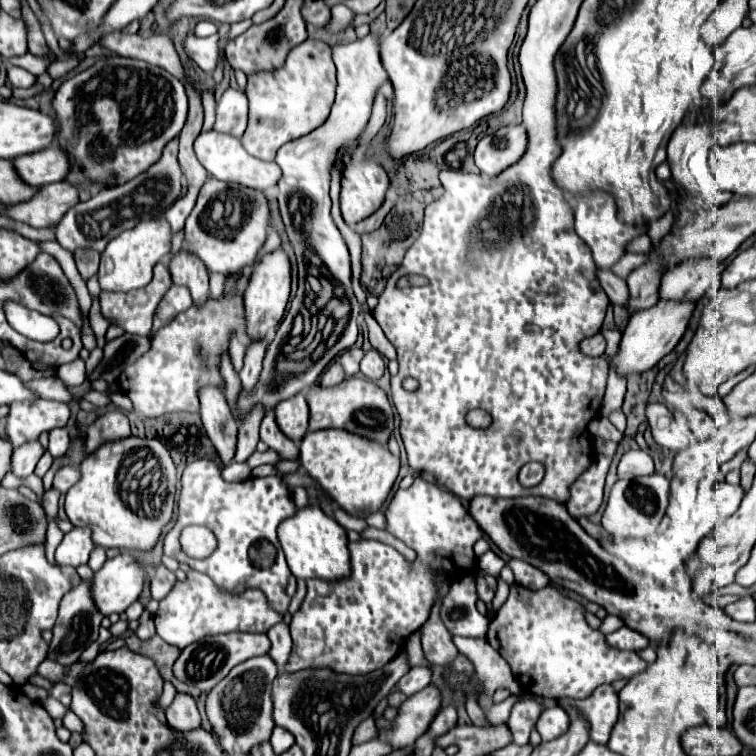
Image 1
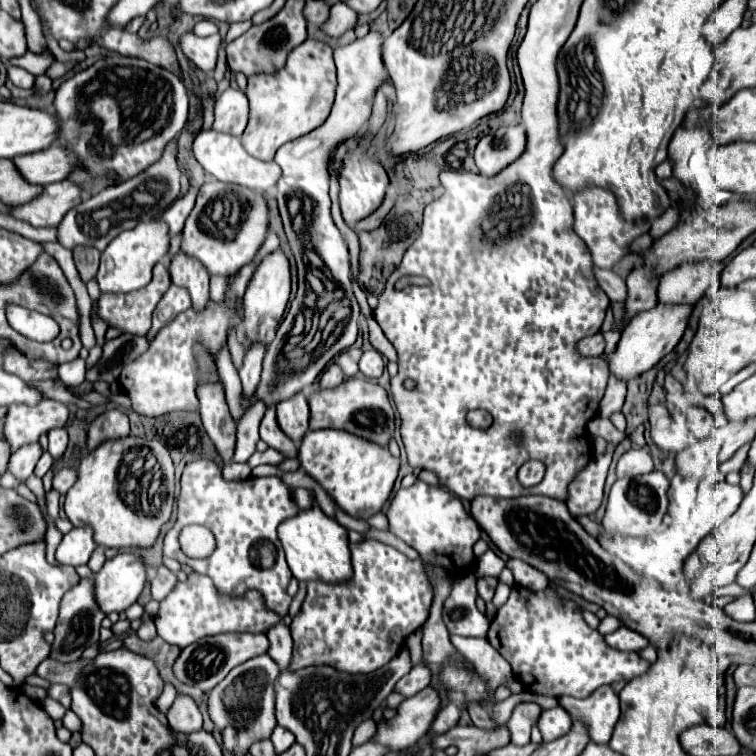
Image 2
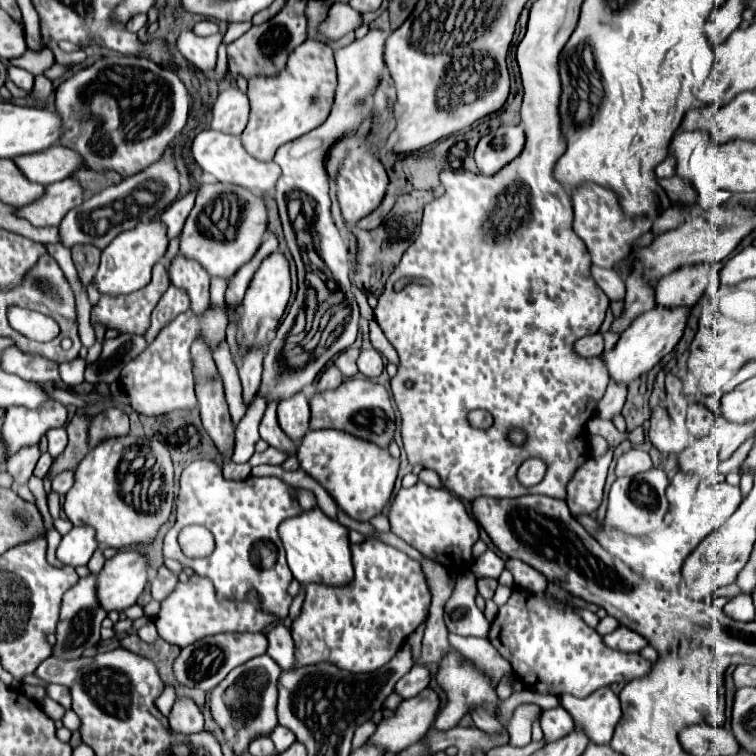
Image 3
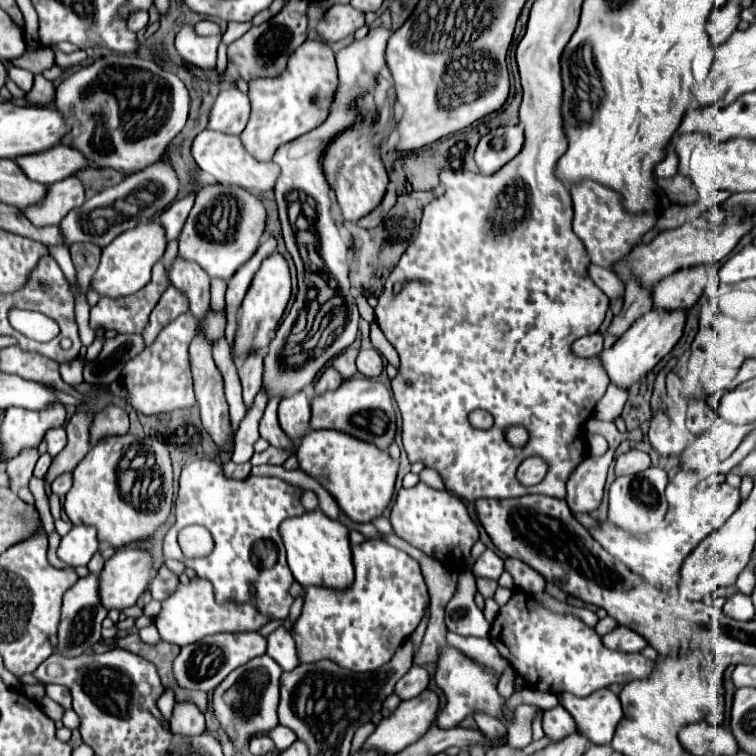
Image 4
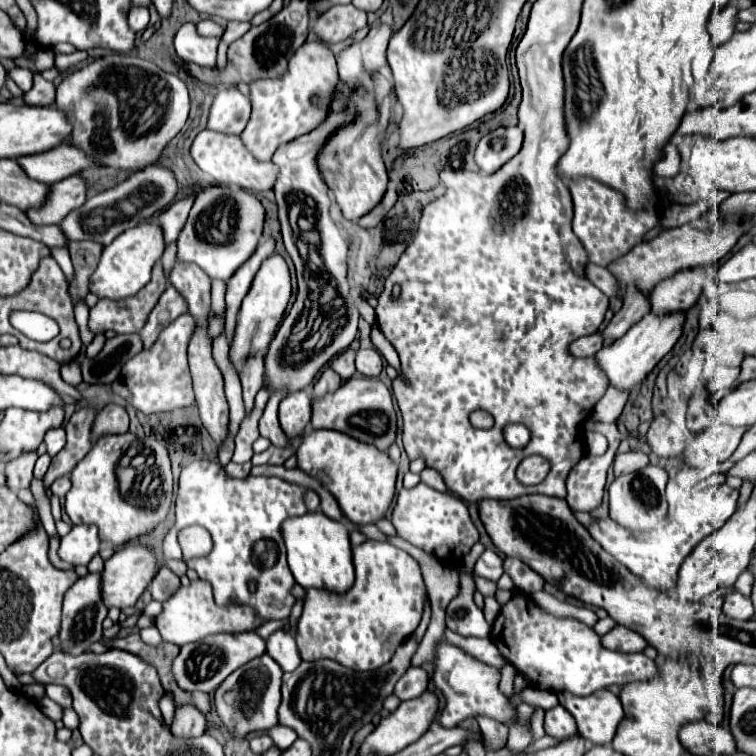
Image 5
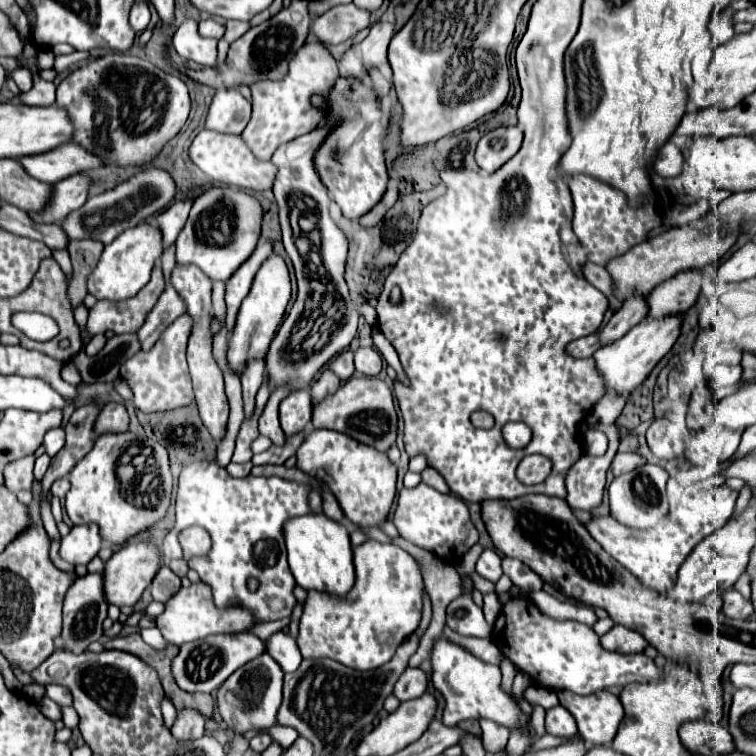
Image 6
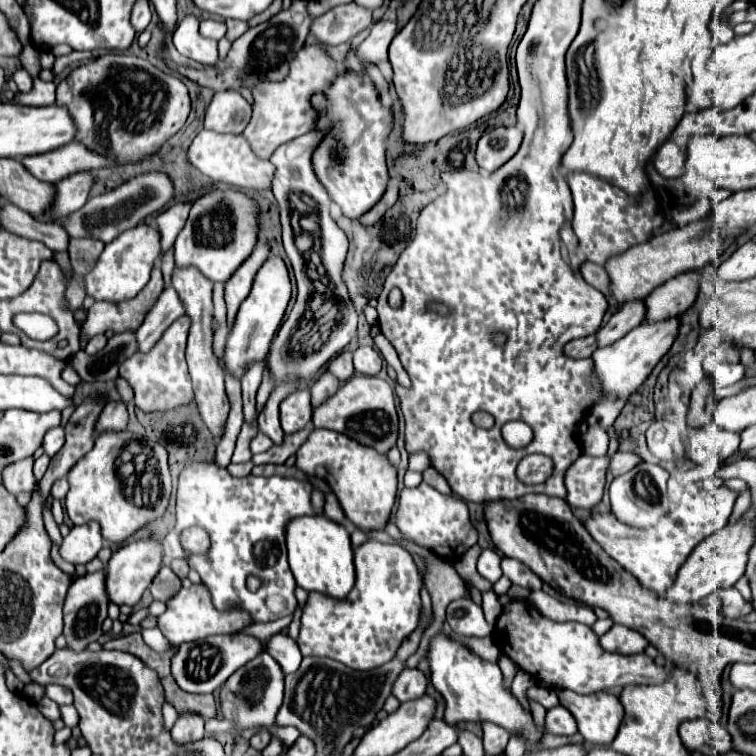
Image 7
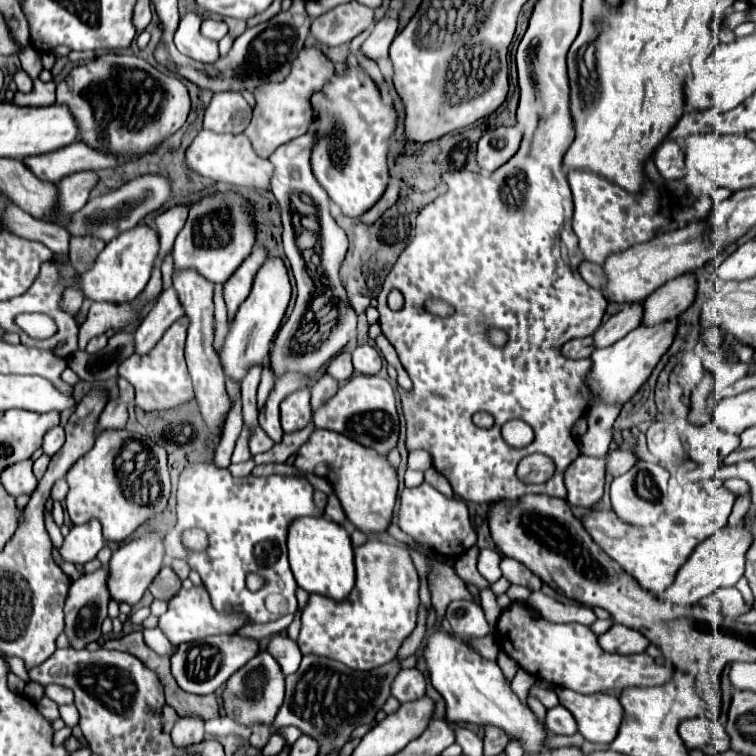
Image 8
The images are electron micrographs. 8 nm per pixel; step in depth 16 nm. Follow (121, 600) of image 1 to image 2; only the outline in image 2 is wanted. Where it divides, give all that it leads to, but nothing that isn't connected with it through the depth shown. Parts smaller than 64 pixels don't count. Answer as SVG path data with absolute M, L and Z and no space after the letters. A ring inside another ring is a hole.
M120 552L106 560L96 574L96 600L98 606L110 612L124 612L132 606L148 580L146 562L134 552Z

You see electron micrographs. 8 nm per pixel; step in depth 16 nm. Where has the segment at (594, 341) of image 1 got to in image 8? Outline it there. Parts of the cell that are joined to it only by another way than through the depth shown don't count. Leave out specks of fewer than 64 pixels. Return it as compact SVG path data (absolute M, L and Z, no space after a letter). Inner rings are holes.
M588 336L588 338L578 338L578 340L566 342L562 346L562 356L572 358L572 360L576 360L576 358L588 358L592 354L592 350L594 350L592 338Z

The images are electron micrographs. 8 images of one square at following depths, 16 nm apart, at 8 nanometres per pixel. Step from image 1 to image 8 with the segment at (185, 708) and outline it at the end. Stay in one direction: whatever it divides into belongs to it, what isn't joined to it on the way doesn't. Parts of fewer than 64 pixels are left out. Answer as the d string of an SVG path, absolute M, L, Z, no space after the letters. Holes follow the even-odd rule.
M178 718L172 728L172 744L176 748L188 748L204 740L204 722L196 718Z

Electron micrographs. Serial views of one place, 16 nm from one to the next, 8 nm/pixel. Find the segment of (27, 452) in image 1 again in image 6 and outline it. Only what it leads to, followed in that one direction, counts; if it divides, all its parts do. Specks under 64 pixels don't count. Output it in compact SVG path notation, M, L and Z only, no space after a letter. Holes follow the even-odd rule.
M34 454L22 458L22 460L16 460L12 464L8 464L4 468L4 486L18 494L20 490L32 490L32 484L34 484L34 474L32 474L32 468L34 468Z

